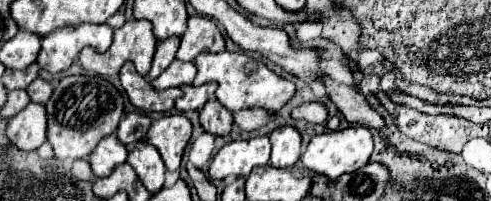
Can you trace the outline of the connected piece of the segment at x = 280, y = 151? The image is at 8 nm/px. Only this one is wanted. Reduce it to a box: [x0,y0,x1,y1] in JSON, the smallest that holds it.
[270,127,302,167]

